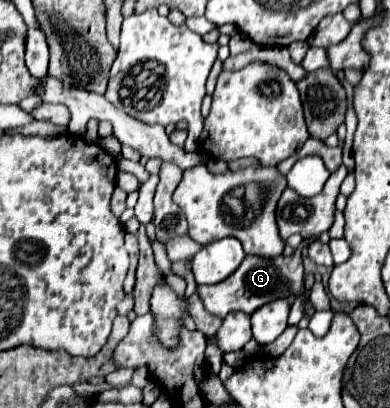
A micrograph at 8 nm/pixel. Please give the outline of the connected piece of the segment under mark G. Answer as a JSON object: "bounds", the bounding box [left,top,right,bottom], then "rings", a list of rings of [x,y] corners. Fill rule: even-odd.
{"bounds":[197,250,305,318],"rings":[[[295,250],[293,256],[277,256],[277,258],[261,258],[261,256],[247,256],[245,262],[233,272],[225,282],[213,284],[213,286],[197,286],[199,298],[209,314],[215,314],[219,318],[225,318],[231,310],[241,310],[251,314],[265,302],[271,302],[273,298],[287,298],[291,294],[299,296],[305,294],[303,288],[303,262],[301,252]]]}

